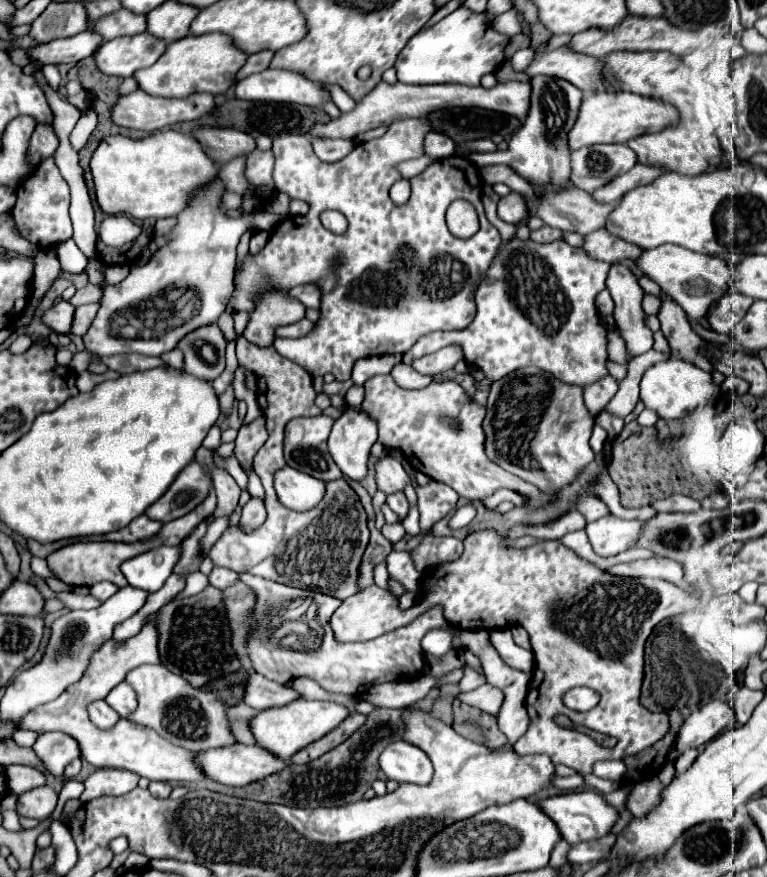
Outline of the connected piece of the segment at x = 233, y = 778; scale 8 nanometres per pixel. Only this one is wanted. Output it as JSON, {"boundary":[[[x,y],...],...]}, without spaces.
{"boundary":[[[246,744],[196,752],[196,764],[202,764],[210,780],[226,786],[246,786],[288,766],[288,762],[264,752],[260,746]]]}

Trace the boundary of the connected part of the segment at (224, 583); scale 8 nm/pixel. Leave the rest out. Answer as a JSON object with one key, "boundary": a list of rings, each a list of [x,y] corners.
{"boundary":[[[214,566],[210,576],[208,576],[208,582],[214,584],[214,588],[218,588],[218,590],[224,590],[224,588],[232,586],[236,580],[238,580],[236,572],[232,572],[228,568],[220,568],[220,566]]]}

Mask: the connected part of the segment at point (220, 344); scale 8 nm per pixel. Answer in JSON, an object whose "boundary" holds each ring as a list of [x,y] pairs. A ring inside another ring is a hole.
{"boundary":[[[208,324],[206,328],[196,328],[180,340],[178,346],[184,352],[184,370],[190,374],[214,380],[224,372],[224,350],[226,340],[218,328],[218,324]]]}

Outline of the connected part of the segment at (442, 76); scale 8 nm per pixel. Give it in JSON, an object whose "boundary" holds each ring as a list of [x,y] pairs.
{"boundary":[[[460,6],[456,12],[442,18],[438,24],[434,24],[428,30],[420,30],[416,36],[408,40],[408,44],[402,48],[398,60],[396,60],[396,74],[398,80],[404,84],[466,84],[466,86],[478,86],[480,78],[488,72],[494,72],[504,62],[504,46],[508,40],[492,30],[486,22],[484,14],[476,14],[464,6]]]}

